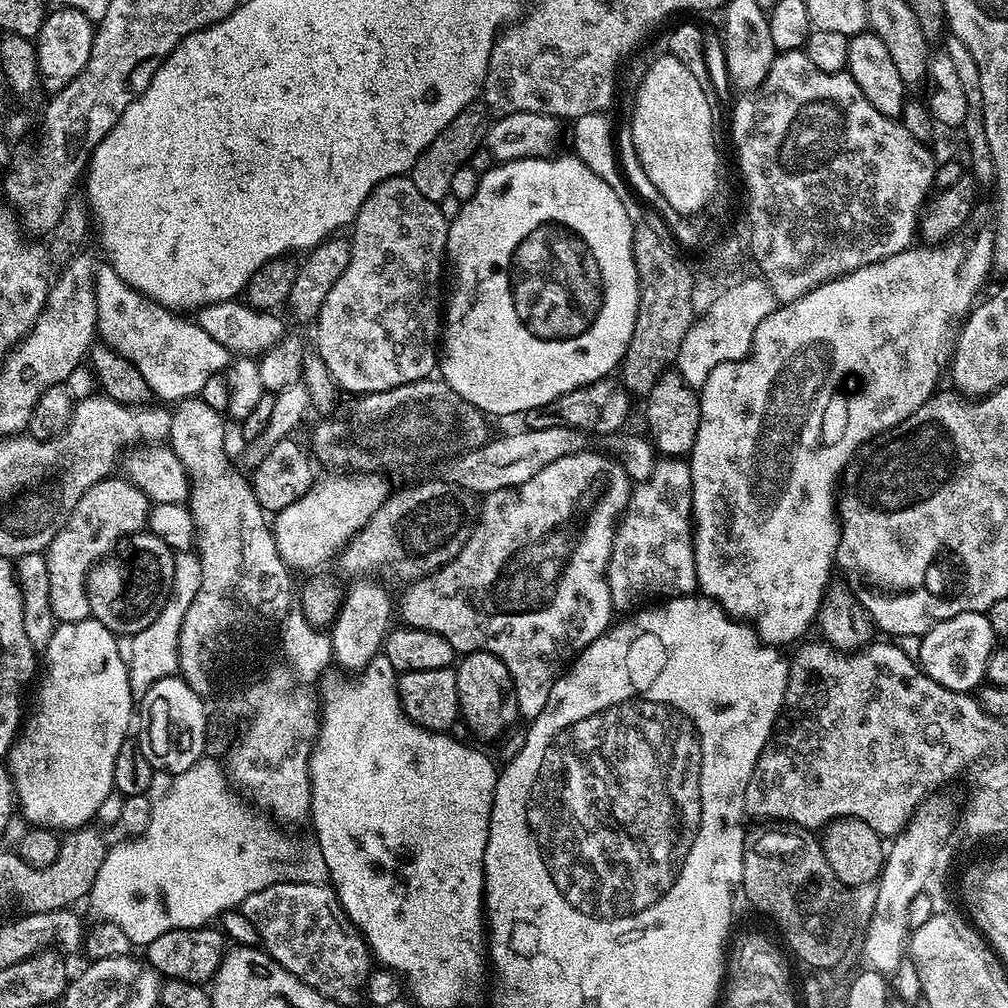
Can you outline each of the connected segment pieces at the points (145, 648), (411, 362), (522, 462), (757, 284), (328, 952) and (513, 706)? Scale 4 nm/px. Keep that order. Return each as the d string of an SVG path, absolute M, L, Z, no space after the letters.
M193 551L179 552L172 562L175 566L175 584L171 590L171 598L159 612L154 622L143 626L139 632L129 639L130 650L126 656L128 677L133 697L140 698L157 680L163 676L173 675L179 669L179 642L182 624L194 596L202 582L202 570L199 555Z
M407 175L395 176L389 180L384 180L355 209L356 221L352 224L350 239L352 250L350 252L350 262L346 265L346 270L342 270L342 278L334 282L330 289L330 294L326 294L326 302L322 302L320 313L316 316L314 327L316 327L316 348L315 355L322 358L326 366L331 383L336 384L348 394L363 394L366 392L381 392L390 390L394 386L409 384L415 380L427 380L437 371L438 368L438 341L442 336L442 296L440 300L440 271L446 268L446 253L448 250L448 225L449 217L444 217L444 212L437 201L426 198L419 192L418 186Z
M557 426L546 430L519 430L498 439L492 438L478 450L465 452L454 463L449 477L454 484L476 496L485 496L494 490L514 488L529 481L539 470L548 468L551 462L562 456L581 452L585 449L585 435L576 428Z
M758 276L742 278L737 287L715 301L714 305L697 317L682 340L675 367L680 376L694 389L704 387L706 378L723 362L738 361L752 351L753 336L758 326L778 307L773 291Z
M331 883L271 884L247 896L238 908L257 928L264 951L319 992L327 993L335 984L348 984L355 976L363 977L369 971L370 949L346 919Z
M469 652L463 657L460 665L455 665L456 681L458 682L458 698L463 719L468 719L469 724L476 728L477 732L484 736L496 736L503 728L511 726L518 720L520 711L516 701L514 682L510 678L510 670L494 654L489 652Z

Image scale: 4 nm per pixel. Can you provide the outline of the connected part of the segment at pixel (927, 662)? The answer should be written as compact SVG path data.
M985 613L958 614L954 618L938 622L929 632L924 633L918 663L924 673L934 678L934 682L955 692L971 693L979 689L985 679L985 668L993 644L994 635L988 627Z

